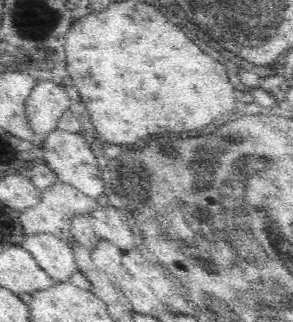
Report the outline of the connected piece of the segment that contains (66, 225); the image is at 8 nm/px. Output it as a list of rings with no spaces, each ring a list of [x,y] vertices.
[[[59,182],[42,191],[39,204],[32,205],[31,208],[24,208],[20,212],[20,223],[25,229],[26,236],[38,234],[48,234],[59,237],[63,241],[71,240],[72,220],[75,216],[83,212],[95,210],[99,204],[96,199],[83,195],[77,188],[70,184]]]

